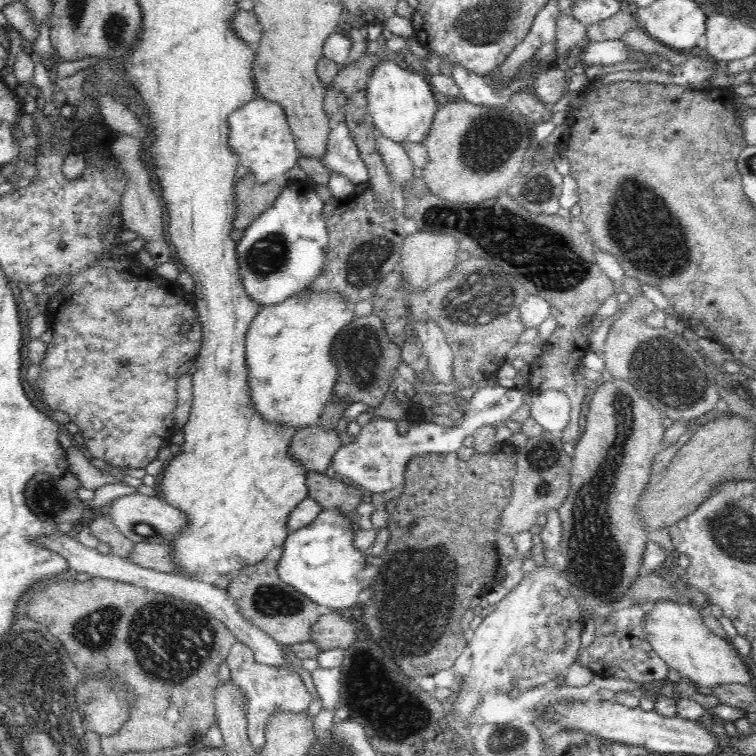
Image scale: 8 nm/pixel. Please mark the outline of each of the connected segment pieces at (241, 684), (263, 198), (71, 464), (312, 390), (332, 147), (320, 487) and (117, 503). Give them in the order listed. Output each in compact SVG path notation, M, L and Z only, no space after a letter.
M240 641L232 646L226 664L230 669L231 680L244 695L244 709L246 709L247 733L250 745L258 752L264 746L267 721L277 711L288 711L296 715L306 712L311 702L311 696L302 678L292 667L278 669L255 660L254 652Z
M251 173L236 181L236 220L234 230L245 231L250 223L259 218L269 207L273 206L281 194L282 186L273 180L263 184L256 183L256 177Z
M77 444L67 450L68 470L72 472L80 482L80 486L88 490L96 490L104 484L121 483L120 478L102 473L100 469L90 463L90 457Z
M302 290L298 294L294 294L292 298L288 298L285 302L278 305L264 305L259 314L256 314L254 322L248 327L245 334L245 365L248 371L248 390L249 397L253 407L260 413L260 416L266 422L270 424L279 424L286 428L293 428L298 431L306 426L314 426L320 422L320 416L324 412L324 406L326 402L333 396L332 391L336 384L337 374L339 371L338 365L334 362L331 355L331 344L334 342L336 335L342 330L348 323L352 322L356 316L354 315L354 308L356 304L346 302L346 299L335 292L311 292L311 290Z
M345 121L339 122L338 126L330 131L325 155L320 159L322 165L331 173L348 178L348 181L356 186L369 181L368 167L362 160L360 149Z
M308 472L307 497L315 500L322 510L337 510L353 515L362 500L363 489L341 478L328 477L325 472Z
M141 493L120 496L105 506L105 514L109 514L118 530L132 542L149 542L158 544L171 544L175 536L187 523L185 514L162 501L158 496L148 496Z

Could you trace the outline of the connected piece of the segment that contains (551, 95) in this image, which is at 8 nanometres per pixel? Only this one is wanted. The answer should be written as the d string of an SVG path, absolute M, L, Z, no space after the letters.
M549 66L546 70L534 75L531 92L540 102L548 106L556 104L565 96L566 84L570 80L566 75L568 71Z

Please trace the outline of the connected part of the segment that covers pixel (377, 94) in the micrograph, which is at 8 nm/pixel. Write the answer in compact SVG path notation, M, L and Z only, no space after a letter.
M380 61L369 74L369 81L365 86L366 98L368 101L367 111L374 127L386 138L390 138L397 143L401 142L423 142L430 130L432 121L440 105L434 99L428 81L424 79L425 73L412 73L402 65L397 65L393 61Z

